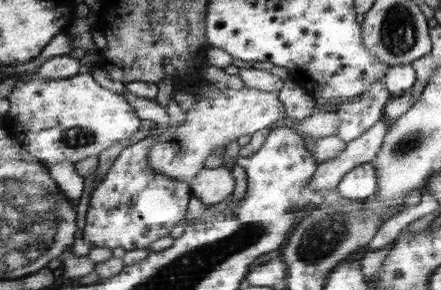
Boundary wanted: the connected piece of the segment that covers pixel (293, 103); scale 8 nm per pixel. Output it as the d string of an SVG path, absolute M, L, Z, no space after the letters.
M292 79L285 81L278 97L284 103L284 114L297 122L305 121L315 113L316 103L308 92L308 85L301 87Z

